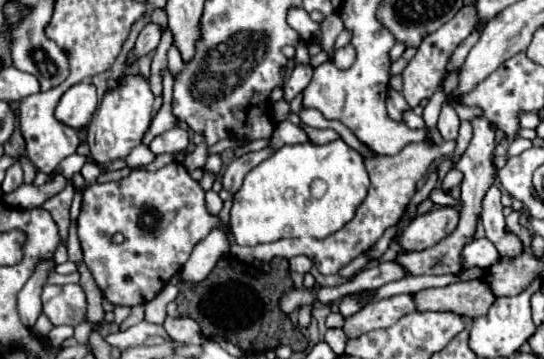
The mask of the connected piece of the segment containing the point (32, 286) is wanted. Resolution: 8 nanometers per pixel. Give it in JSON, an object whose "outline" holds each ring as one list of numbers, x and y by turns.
{"outline":[[43,258,39,260,33,276,29,278,29,282,23,286,23,290,17,296,17,310,19,310,19,318,23,322,23,326,31,328,39,314,41,314,41,290,45,286,47,274,55,268,55,260,53,258]]}

